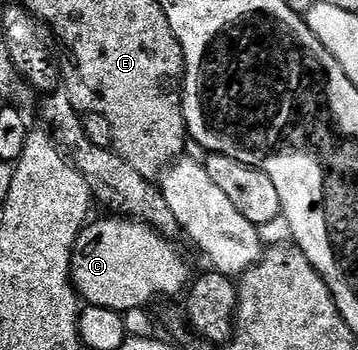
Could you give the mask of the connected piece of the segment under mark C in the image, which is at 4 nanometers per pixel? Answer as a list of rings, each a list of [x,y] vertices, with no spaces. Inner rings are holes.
[[[122,216],[103,218],[100,222],[94,222],[83,227],[75,241],[75,252],[71,257],[72,281],[80,299],[86,305],[122,312],[133,308],[150,307],[149,304],[154,298],[171,298],[174,294],[182,295],[188,289],[193,278],[191,266],[173,246],[175,244],[163,234],[159,234],[141,221]]]

